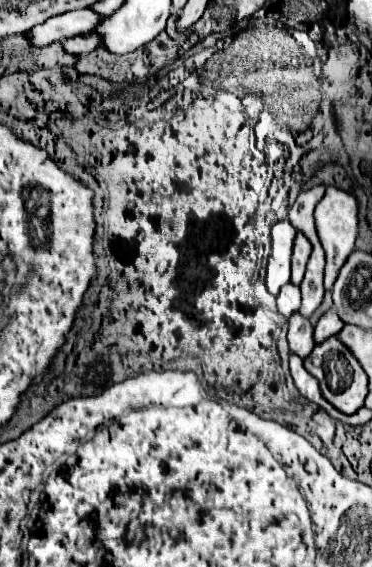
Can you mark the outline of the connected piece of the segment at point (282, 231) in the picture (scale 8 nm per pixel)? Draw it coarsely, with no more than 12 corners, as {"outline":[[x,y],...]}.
{"outline":[[289,220],[271,228],[267,288],[277,296],[291,278],[295,228]]}

